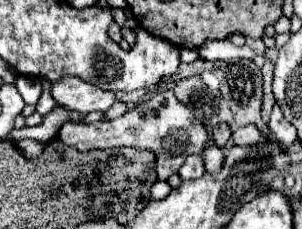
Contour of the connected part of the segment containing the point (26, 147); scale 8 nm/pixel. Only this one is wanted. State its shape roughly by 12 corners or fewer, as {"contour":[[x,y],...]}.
{"contour":[[18,141],[18,147],[26,157],[40,157],[44,151],[42,141]]}

